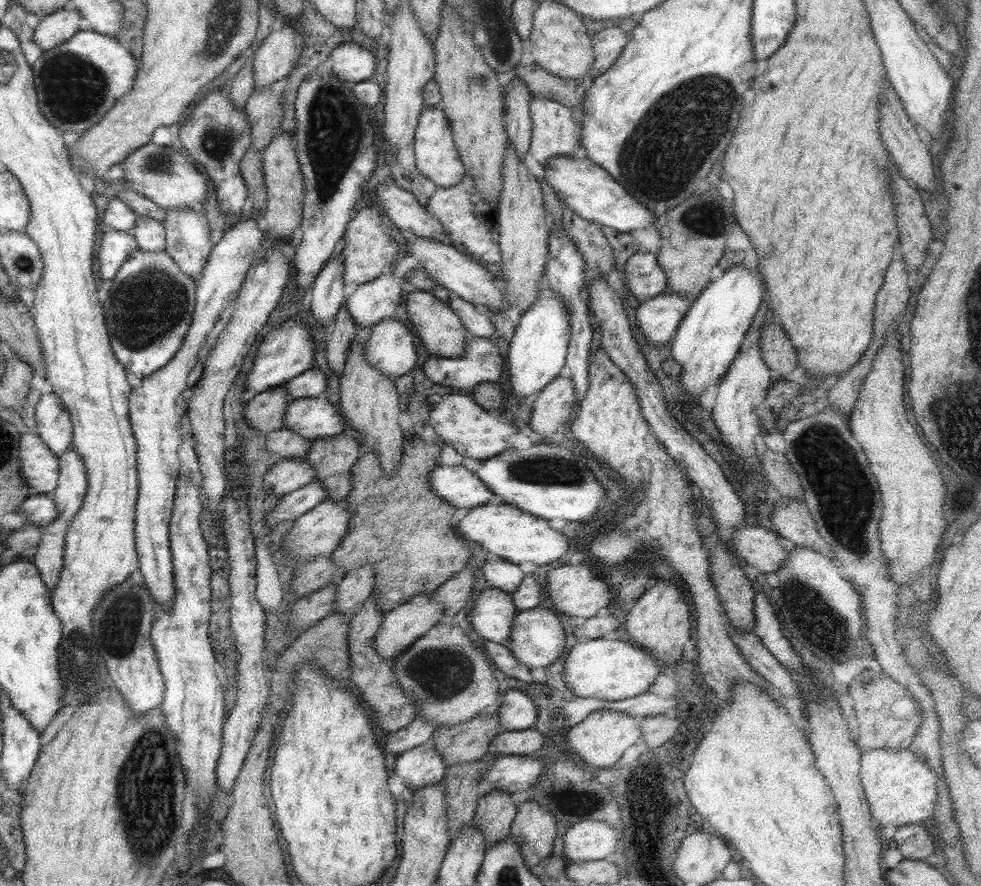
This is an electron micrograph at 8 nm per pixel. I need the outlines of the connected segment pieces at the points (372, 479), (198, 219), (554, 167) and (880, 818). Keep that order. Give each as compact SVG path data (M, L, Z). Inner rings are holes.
M346 431L332 437L317 437L310 442L305 454L305 461L313 467L315 476L313 481L319 481L325 489L325 499L343 502L349 509L349 522L347 522L347 532L342 536L337 548L330 553L330 560L333 565L341 567L344 573L361 567L365 563L371 565L373 569L373 588L371 593L375 593L375 603L383 611L383 616L391 610L393 603L391 598L385 594L391 590L399 590L401 597L398 603L409 601L411 597L419 593L433 592L443 581L449 580L456 572L463 569L471 550L463 543L457 529L453 526L453 512L455 507L449 505L447 501L435 495L429 487L429 474L435 468L441 444L437 442L429 443L419 437L404 439L401 459L395 467L393 473L383 473L379 457L373 449L365 448L355 439L348 435Z
M198 207L163 209L163 229L165 229L165 246L163 250L177 265L177 269L195 282L203 271L207 256L213 243L209 238L209 223Z
M563 156L549 158L545 164L542 181L547 182L551 190L561 199L562 206L567 207L583 220L619 232L654 226L653 213L641 201L629 195L625 188L603 168L593 164L587 158L563 158Z
M867 750L860 755L859 783L877 832L890 841L896 828L922 824L933 816L938 777L910 750Z

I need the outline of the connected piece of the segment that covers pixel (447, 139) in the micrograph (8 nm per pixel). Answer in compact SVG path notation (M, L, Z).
M433 79L423 86L421 97L423 97L424 107L421 109L419 118L417 118L412 142L415 166L419 173L435 186L447 188L461 180L465 174L465 167L463 167L457 149L455 149L446 116L439 107L435 107L440 98L437 83Z

